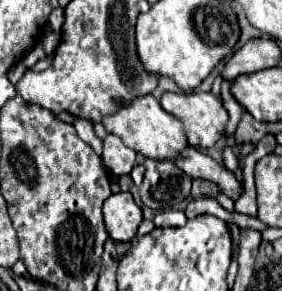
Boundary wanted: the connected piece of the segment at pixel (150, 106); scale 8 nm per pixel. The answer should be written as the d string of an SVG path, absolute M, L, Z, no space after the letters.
M152 94L138 96L132 102L126 102L126 104L118 106L118 110L114 114L104 116L102 124L110 134L120 136L122 142L128 148L132 148L132 150L136 150L136 152L140 152L140 154L144 154L148 158L174 160L188 146L182 122L178 118L174 118L172 114L164 112L160 102Z

